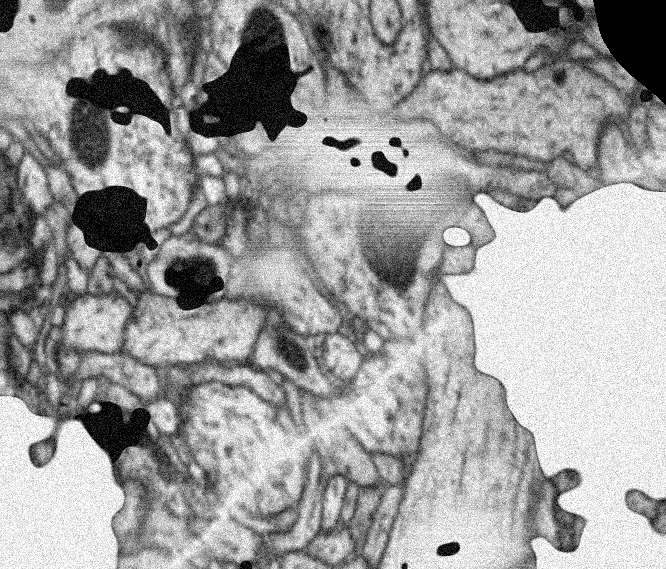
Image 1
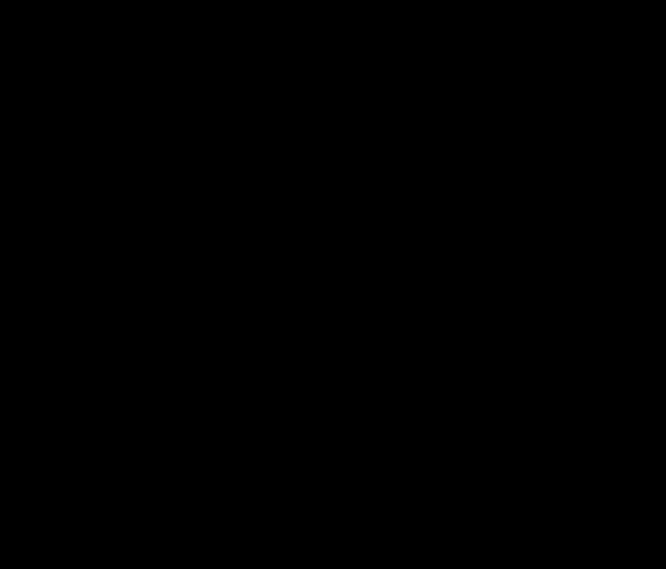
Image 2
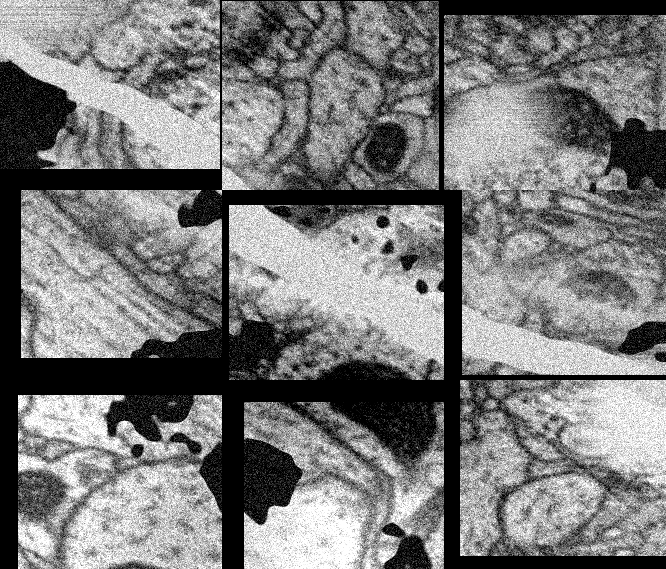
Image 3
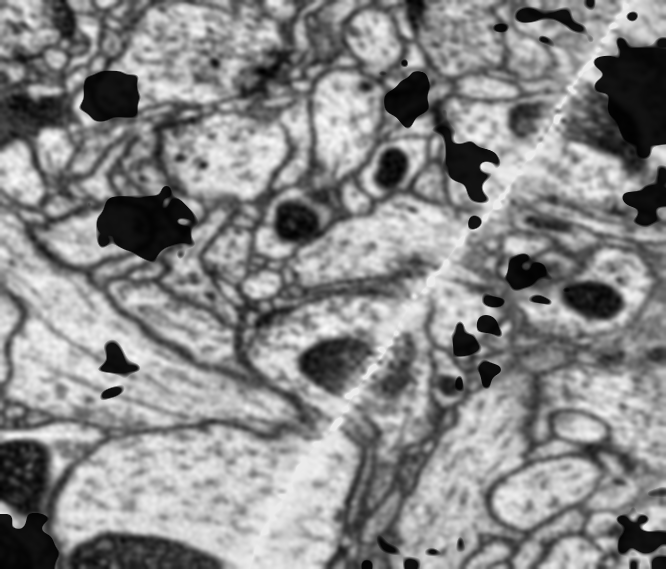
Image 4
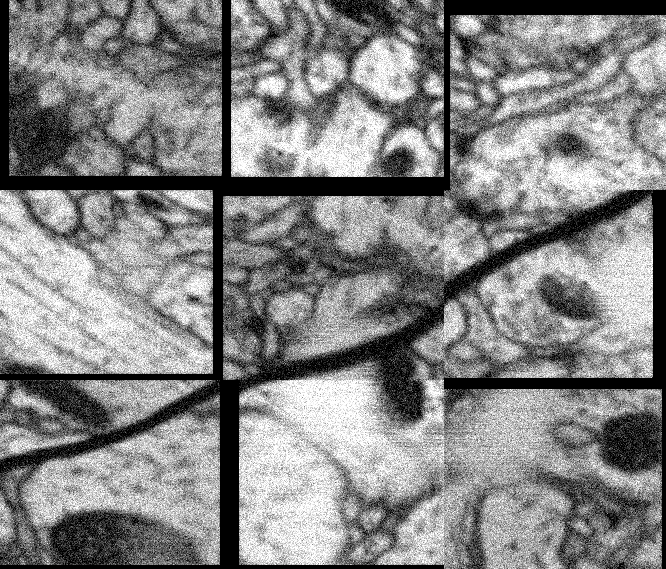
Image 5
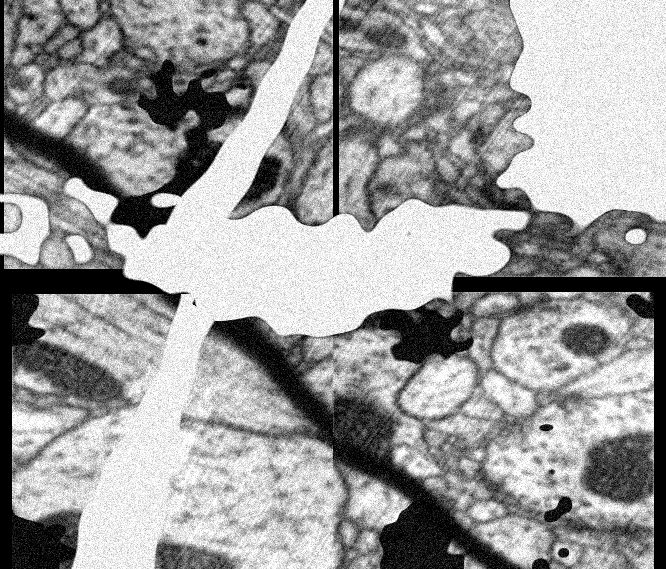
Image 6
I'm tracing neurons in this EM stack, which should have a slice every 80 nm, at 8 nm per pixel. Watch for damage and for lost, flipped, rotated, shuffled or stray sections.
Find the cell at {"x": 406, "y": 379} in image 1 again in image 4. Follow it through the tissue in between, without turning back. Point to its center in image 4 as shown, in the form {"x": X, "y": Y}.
{"x": 185, "y": 278}

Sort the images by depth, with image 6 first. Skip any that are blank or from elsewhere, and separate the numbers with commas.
6, 5, 1, 3, 4

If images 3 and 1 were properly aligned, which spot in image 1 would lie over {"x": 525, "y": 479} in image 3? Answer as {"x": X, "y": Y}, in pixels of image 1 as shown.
{"x": 448, "y": 62}

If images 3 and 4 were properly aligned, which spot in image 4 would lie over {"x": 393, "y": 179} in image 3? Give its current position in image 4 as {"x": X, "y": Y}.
{"x": 396, "y": 204}

